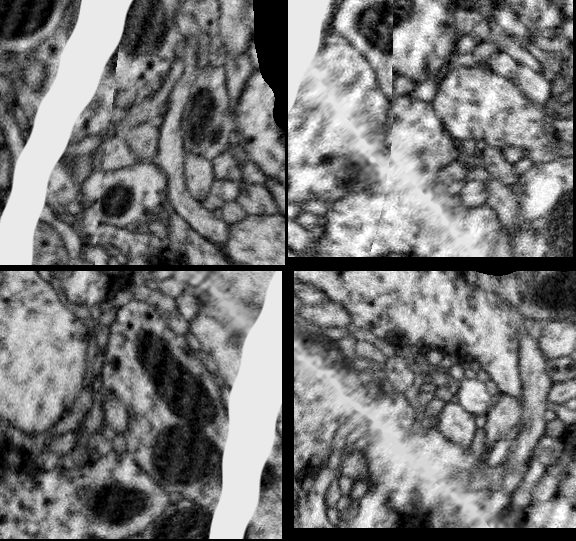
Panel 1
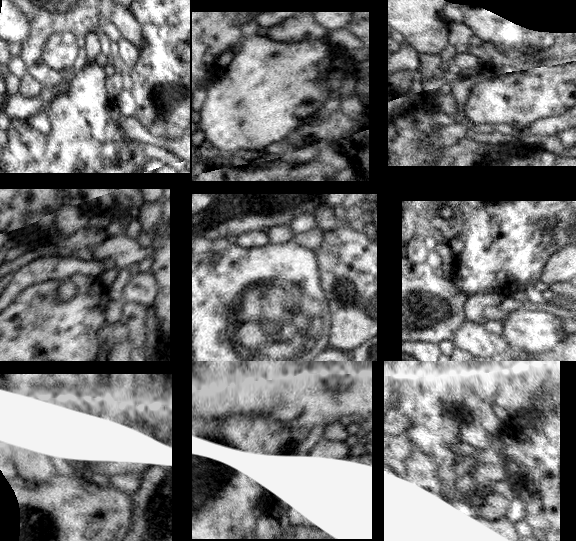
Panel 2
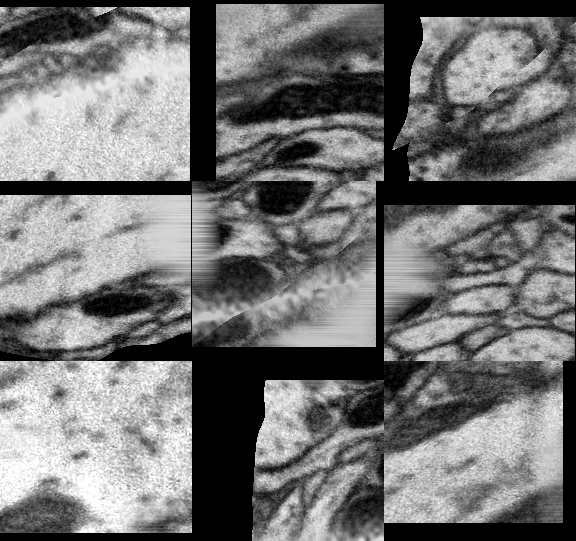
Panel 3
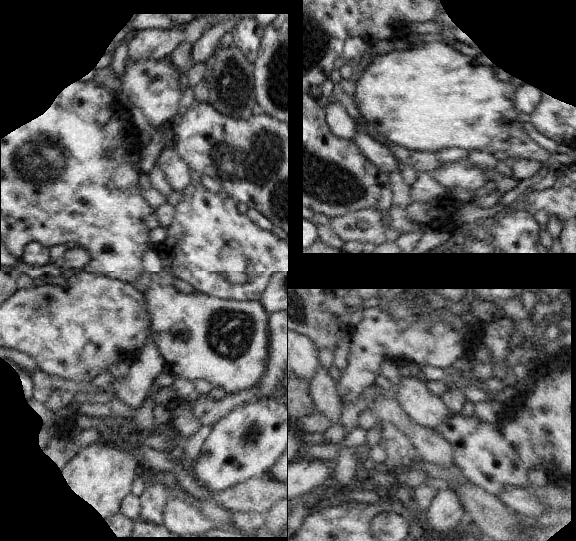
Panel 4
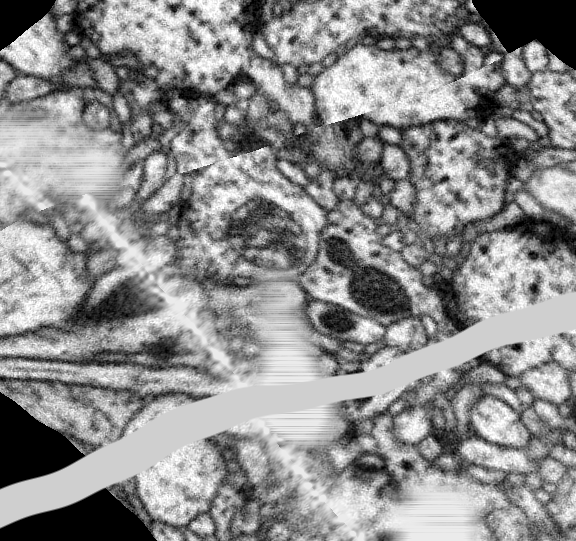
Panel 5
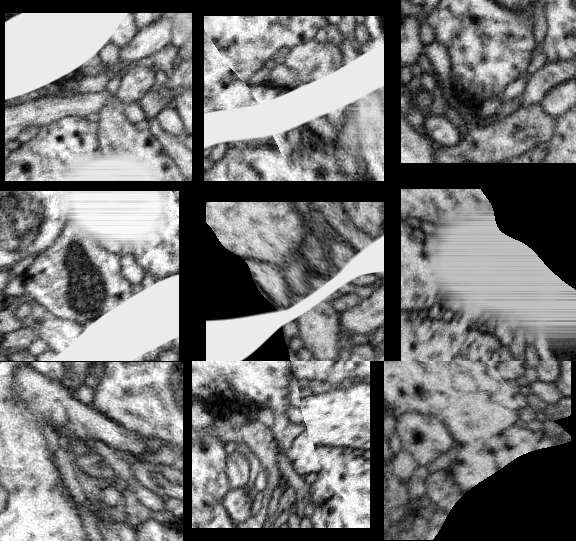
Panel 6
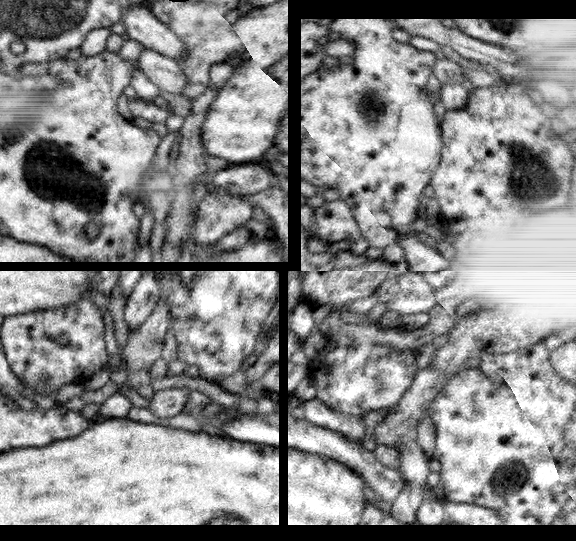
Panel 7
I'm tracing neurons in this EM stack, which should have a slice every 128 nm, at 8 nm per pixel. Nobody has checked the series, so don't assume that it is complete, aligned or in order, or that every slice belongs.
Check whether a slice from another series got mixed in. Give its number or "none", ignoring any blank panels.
3

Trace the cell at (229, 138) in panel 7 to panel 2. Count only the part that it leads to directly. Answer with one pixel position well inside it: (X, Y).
(271, 89)

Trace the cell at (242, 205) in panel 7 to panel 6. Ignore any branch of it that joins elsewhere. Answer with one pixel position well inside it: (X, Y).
(238, 505)

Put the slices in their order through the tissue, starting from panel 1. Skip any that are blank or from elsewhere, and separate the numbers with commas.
1, 4, 2, 5, 6, 7

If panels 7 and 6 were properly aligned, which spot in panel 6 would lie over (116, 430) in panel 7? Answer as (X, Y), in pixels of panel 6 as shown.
(430, 154)

